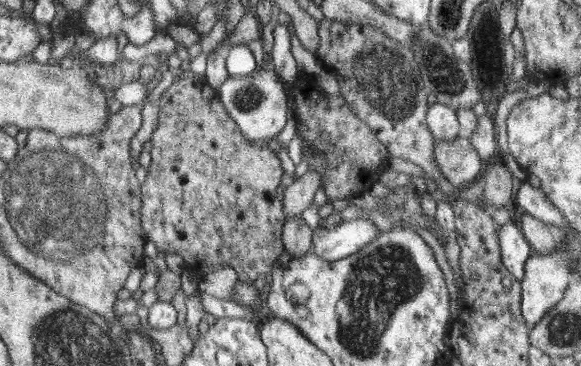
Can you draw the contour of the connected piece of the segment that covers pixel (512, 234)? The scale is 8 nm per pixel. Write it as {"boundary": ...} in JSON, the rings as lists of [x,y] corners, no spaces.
{"boundary":[[[513,221],[498,227],[497,239],[499,239],[504,266],[521,281],[527,267],[525,261],[528,261],[531,255],[530,243],[525,241],[523,233],[513,225]]]}

